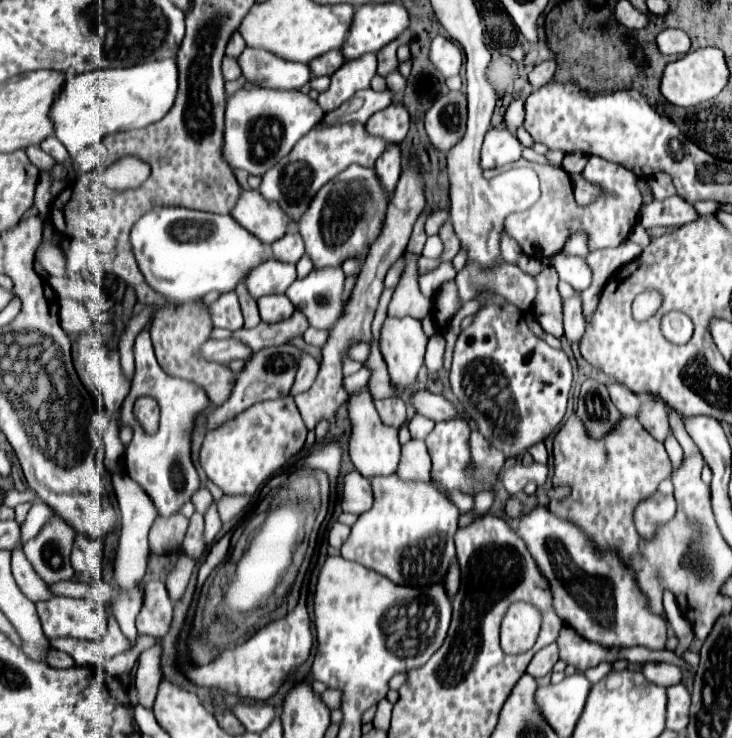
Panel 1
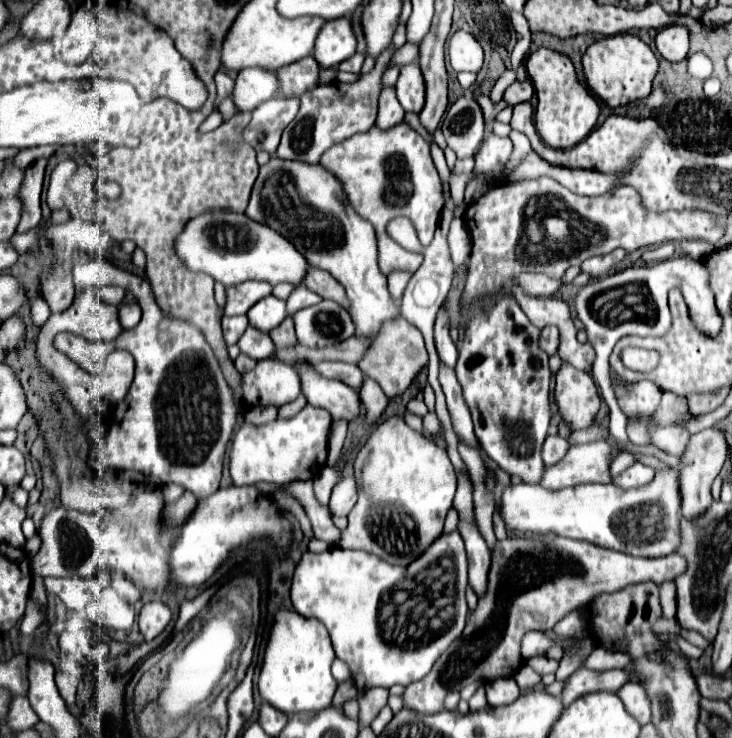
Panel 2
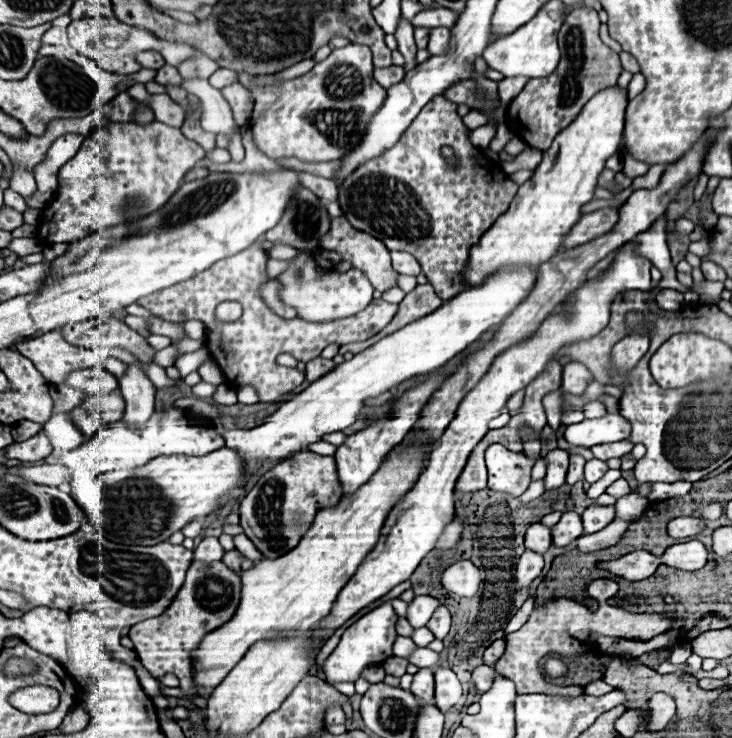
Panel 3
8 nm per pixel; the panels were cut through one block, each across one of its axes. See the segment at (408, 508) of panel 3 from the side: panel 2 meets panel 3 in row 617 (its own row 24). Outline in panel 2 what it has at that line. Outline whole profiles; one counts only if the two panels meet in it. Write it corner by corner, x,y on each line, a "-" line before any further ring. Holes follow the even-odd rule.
350,16
330,20
328,24
324,24
320,36
316,38
314,58
322,68
336,68
348,56
354,56
356,46
358,42
350,24

